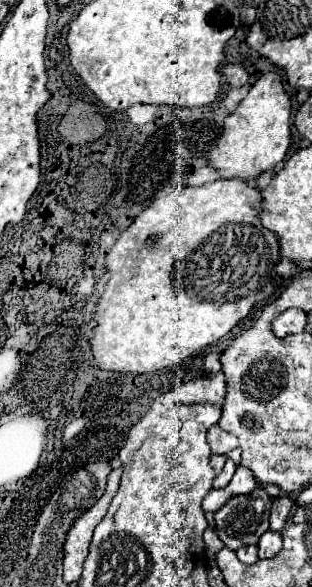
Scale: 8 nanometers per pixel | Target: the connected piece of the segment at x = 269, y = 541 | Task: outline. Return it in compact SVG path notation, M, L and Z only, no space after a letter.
M267 531L265 535L261 535L261 539L257 543L257 547L259 547L259 559L271 559L273 555L277 555L281 551L281 543L283 543L281 533Z

